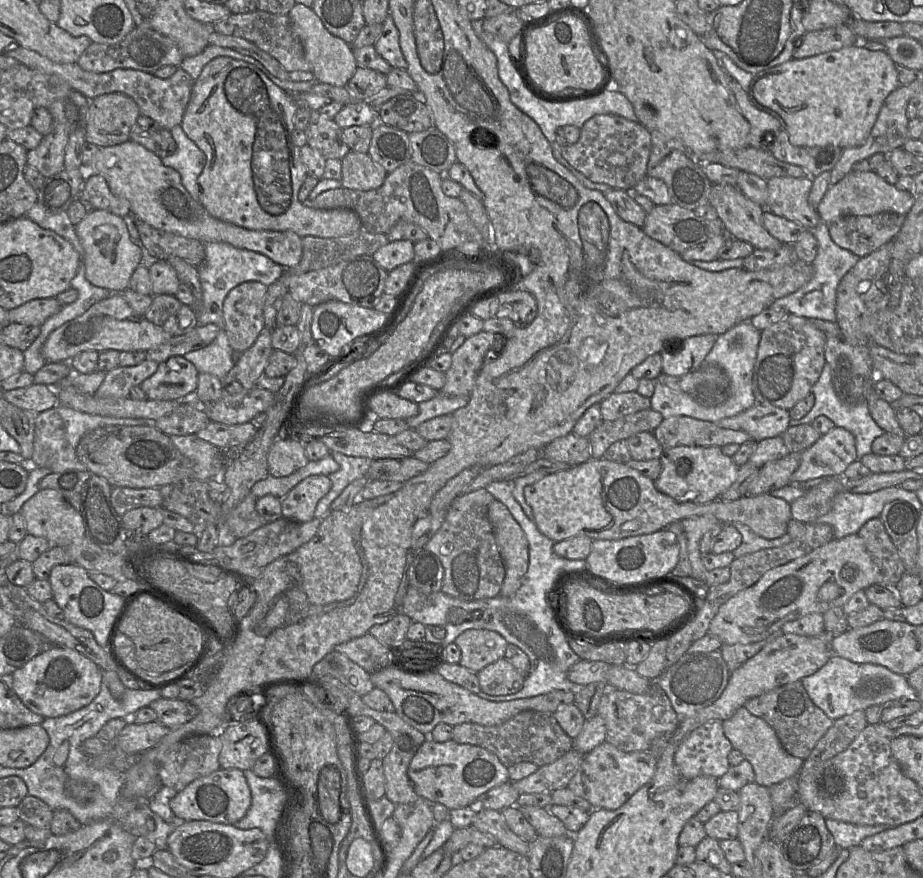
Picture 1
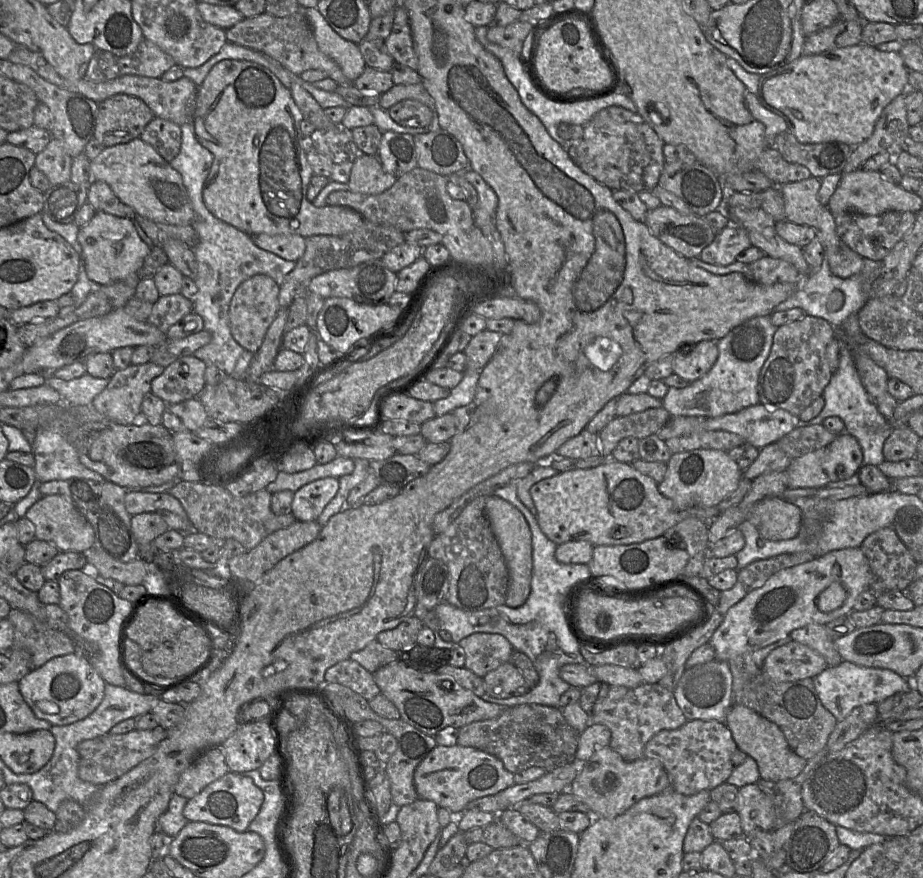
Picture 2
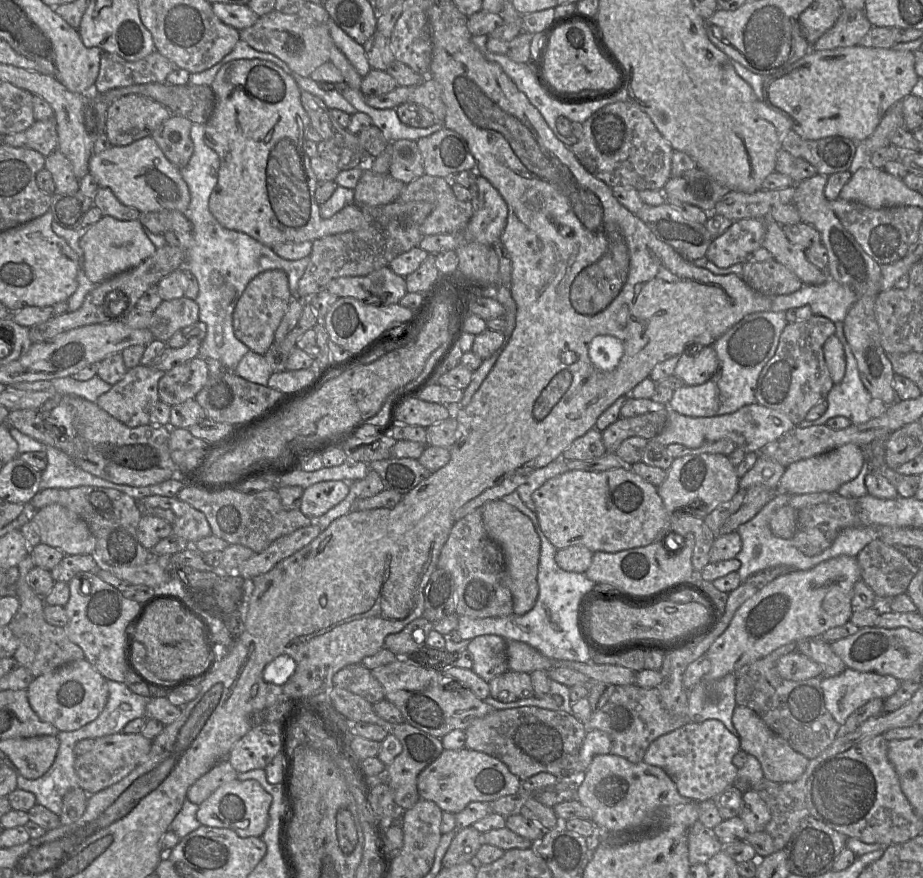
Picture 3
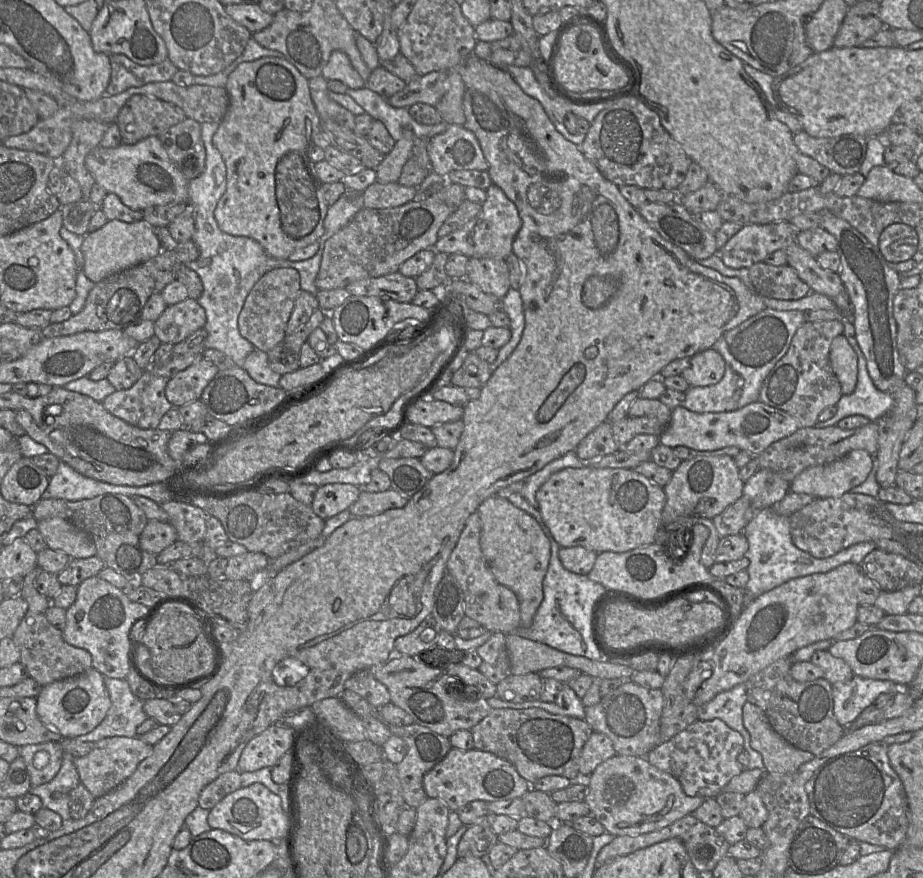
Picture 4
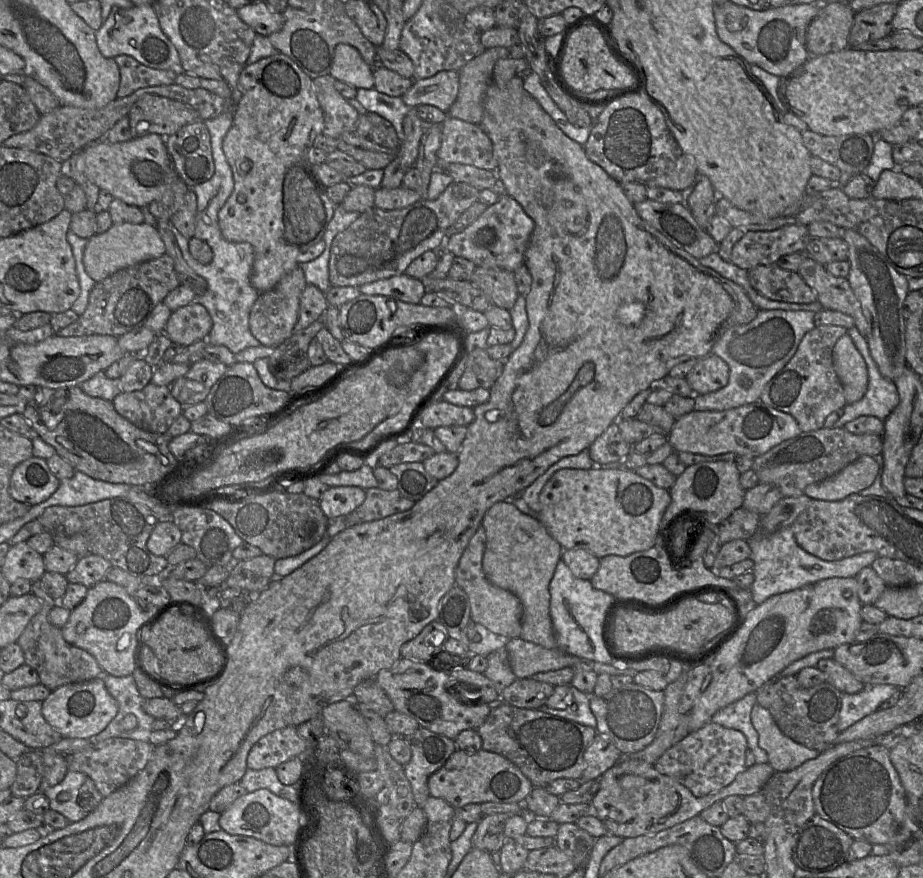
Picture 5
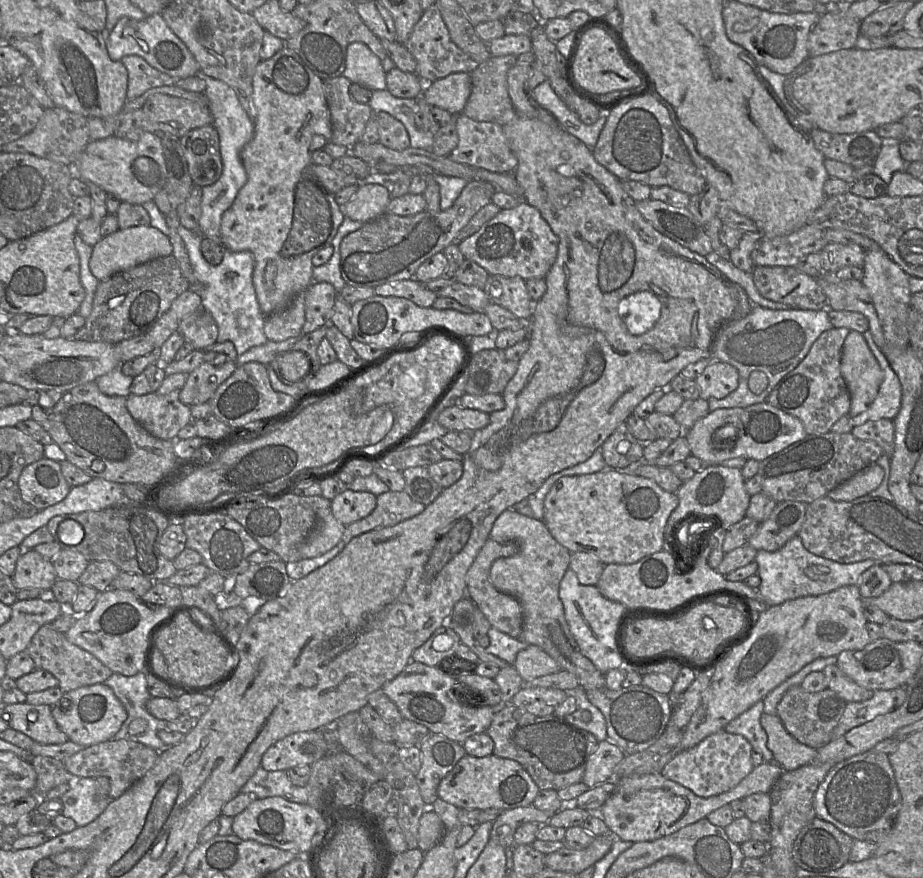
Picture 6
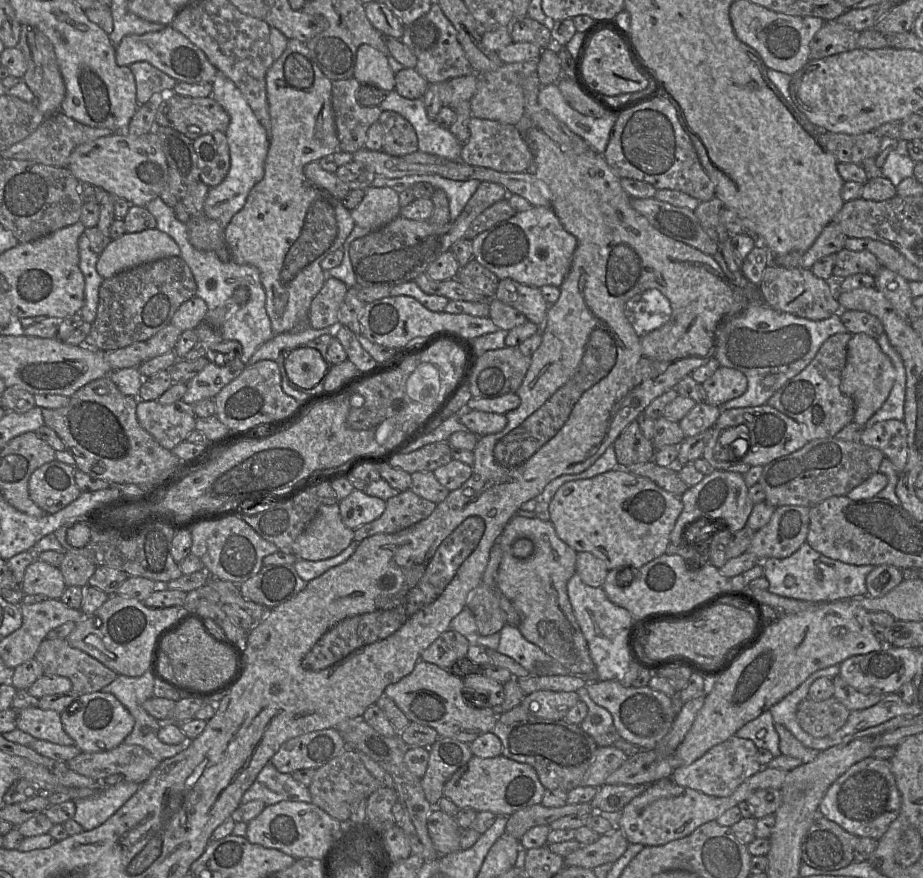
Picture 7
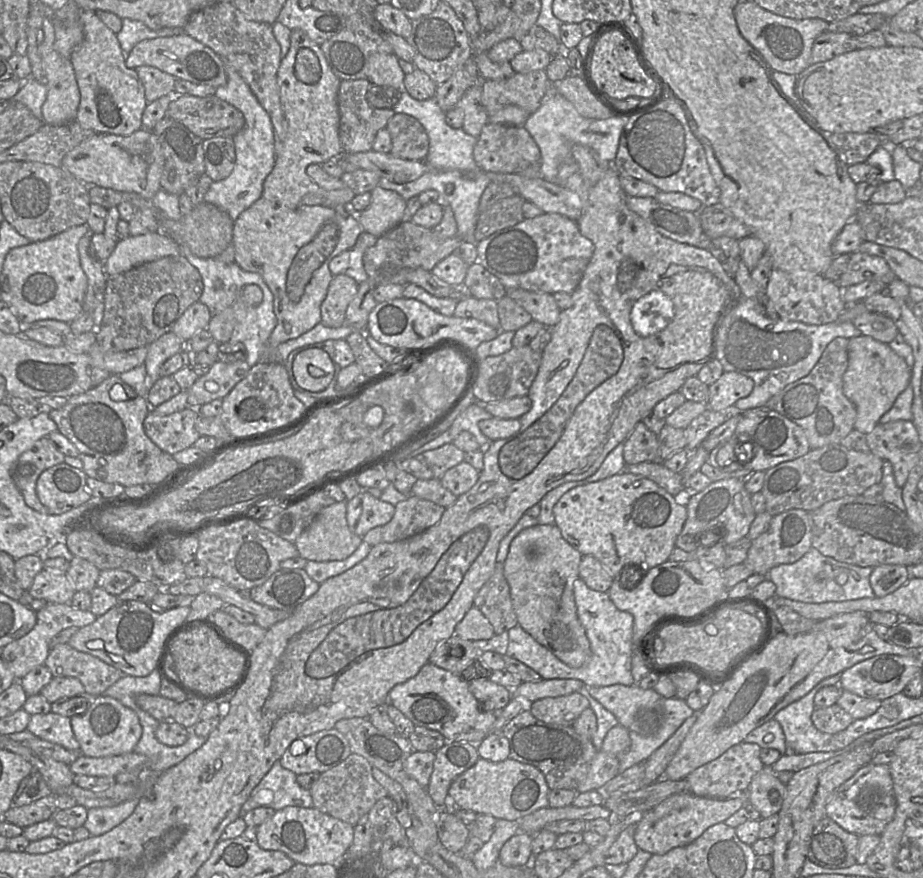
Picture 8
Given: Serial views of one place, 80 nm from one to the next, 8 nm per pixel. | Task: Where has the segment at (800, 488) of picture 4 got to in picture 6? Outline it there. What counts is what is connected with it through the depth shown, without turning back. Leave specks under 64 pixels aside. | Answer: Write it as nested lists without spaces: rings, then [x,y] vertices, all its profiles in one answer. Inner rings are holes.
[[[874,463],[831,490],[827,497],[834,501],[852,501],[858,497],[869,495],[882,483],[883,479],[883,468]]]

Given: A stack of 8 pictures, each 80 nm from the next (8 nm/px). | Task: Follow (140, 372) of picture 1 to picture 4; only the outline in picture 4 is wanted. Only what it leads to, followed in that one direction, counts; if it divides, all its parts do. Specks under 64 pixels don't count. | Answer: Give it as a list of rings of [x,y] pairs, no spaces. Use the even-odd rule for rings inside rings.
[[[149,369],[144,370],[140,379],[129,389],[116,390],[102,402],[103,406],[114,416],[141,429],[157,429],[161,418],[173,406],[165,395],[168,379],[154,375]]]

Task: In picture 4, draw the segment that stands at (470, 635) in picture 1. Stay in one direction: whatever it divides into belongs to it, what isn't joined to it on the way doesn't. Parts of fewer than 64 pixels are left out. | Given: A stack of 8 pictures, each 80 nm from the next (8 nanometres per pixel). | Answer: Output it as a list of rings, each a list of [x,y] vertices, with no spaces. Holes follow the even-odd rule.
[[[495,632],[476,649],[482,660],[478,670],[495,685],[511,674],[505,637]]]

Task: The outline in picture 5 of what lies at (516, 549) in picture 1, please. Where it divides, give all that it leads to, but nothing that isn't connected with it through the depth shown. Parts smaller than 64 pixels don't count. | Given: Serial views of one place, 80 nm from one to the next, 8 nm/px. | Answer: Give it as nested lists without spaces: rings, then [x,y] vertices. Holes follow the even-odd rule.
[[[510,500],[491,506],[482,519],[486,542],[482,568],[493,585],[510,591],[522,605],[520,638],[546,649],[559,649],[550,617],[549,584],[563,548],[542,523],[520,512]]]

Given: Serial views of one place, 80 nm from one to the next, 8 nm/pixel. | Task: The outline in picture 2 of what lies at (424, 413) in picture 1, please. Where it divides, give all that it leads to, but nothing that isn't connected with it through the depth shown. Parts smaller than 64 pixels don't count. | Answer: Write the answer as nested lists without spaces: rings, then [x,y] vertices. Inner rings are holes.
[[[481,370],[464,371],[461,382],[450,389],[449,396],[433,402],[436,416],[452,413],[455,409],[468,405],[474,399],[480,373]]]

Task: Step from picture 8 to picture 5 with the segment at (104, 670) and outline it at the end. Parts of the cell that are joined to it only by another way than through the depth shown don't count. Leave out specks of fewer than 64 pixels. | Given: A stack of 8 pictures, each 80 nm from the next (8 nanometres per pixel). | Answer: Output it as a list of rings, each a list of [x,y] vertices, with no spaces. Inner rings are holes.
[[[39,581],[31,583],[31,594],[42,602],[39,613],[32,617],[17,640],[22,648],[25,664],[32,667],[39,675],[40,683],[51,691],[72,683],[87,682],[96,678],[102,679],[104,672],[96,659],[87,651],[65,641],[61,629],[49,622],[48,613],[55,601],[40,587]]]

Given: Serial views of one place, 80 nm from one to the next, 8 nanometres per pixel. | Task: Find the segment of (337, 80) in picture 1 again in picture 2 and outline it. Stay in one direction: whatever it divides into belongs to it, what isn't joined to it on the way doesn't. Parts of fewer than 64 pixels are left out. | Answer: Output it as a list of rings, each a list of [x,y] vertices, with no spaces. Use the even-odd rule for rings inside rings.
[[[317,8],[302,10],[321,52],[334,60],[349,80],[357,79],[367,66],[359,45],[345,40],[336,33]]]

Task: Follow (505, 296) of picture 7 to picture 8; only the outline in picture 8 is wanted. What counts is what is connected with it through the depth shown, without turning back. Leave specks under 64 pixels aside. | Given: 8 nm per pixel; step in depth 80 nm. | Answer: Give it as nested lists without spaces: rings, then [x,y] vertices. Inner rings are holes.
[[[520,288],[507,289],[506,295],[522,306],[536,322],[552,328],[559,322],[561,309],[553,294]]]

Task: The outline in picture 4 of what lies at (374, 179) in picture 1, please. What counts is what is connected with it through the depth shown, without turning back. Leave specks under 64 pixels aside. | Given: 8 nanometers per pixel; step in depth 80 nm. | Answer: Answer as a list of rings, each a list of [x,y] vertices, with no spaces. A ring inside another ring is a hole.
[[[376,181],[362,191],[361,195],[363,207],[391,208],[413,200],[417,195],[417,187],[403,186],[399,182],[380,183]]]

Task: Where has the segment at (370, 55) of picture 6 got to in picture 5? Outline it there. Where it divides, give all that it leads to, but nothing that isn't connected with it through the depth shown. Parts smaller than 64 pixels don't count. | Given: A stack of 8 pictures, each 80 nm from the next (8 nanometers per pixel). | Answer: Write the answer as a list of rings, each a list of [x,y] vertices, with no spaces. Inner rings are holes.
[[[339,44],[329,75],[357,89],[371,89],[374,87],[373,71],[355,47]]]

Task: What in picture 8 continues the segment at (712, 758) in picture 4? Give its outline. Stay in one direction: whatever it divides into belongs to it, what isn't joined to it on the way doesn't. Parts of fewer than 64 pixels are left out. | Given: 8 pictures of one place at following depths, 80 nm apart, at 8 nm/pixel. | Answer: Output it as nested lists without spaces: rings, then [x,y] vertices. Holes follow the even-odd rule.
[[[741,742],[730,747],[718,758],[698,767],[685,779],[690,792],[701,797],[726,799],[731,794],[747,792],[752,779],[765,766],[760,758],[761,747],[756,743]]]

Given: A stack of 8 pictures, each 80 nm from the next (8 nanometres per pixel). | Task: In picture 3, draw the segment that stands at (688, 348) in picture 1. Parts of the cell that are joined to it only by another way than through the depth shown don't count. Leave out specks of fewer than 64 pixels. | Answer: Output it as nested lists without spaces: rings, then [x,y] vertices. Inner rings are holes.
[[[706,346],[679,356],[674,375],[685,385],[697,386],[710,380],[719,368],[719,360],[713,346]]]

